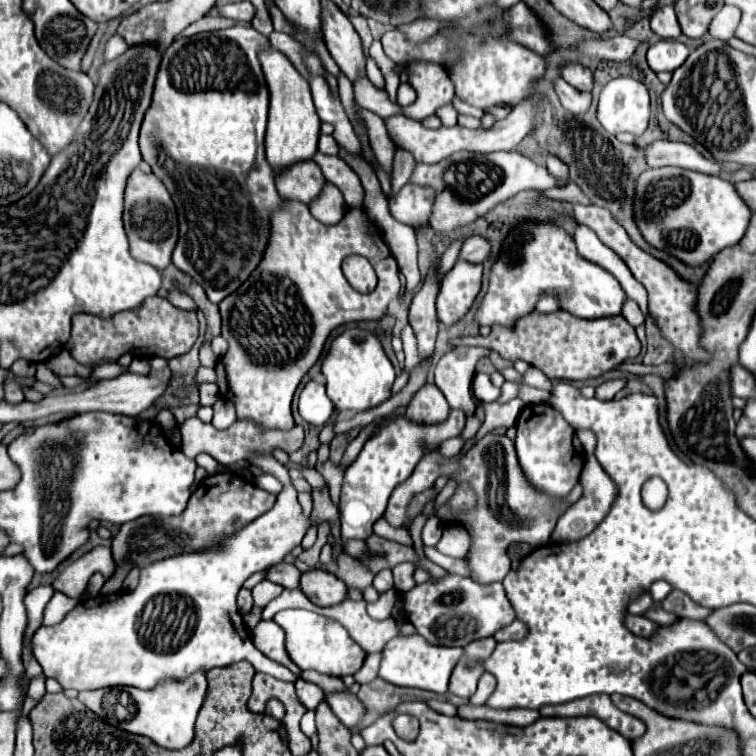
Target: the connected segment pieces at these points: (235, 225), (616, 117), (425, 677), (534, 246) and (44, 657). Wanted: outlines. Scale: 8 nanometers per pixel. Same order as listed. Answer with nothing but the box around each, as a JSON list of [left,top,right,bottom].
[[140,23,282,303],[598,79,650,137],[378,635,464,694],[474,219,626,329],[32,453,310,689]]

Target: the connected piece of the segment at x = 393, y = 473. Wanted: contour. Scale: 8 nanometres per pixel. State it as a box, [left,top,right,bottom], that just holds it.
[340,409,466,543]

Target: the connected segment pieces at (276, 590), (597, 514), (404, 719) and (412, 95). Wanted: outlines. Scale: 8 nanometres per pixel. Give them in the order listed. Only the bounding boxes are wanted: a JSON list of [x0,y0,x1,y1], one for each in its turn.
[[252,581,284,607],[551,455,616,543],[392,713,418,741],[396,83,416,105]]

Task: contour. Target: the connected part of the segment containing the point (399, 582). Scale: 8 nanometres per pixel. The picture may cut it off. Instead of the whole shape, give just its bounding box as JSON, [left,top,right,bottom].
[392,563,414,593]

